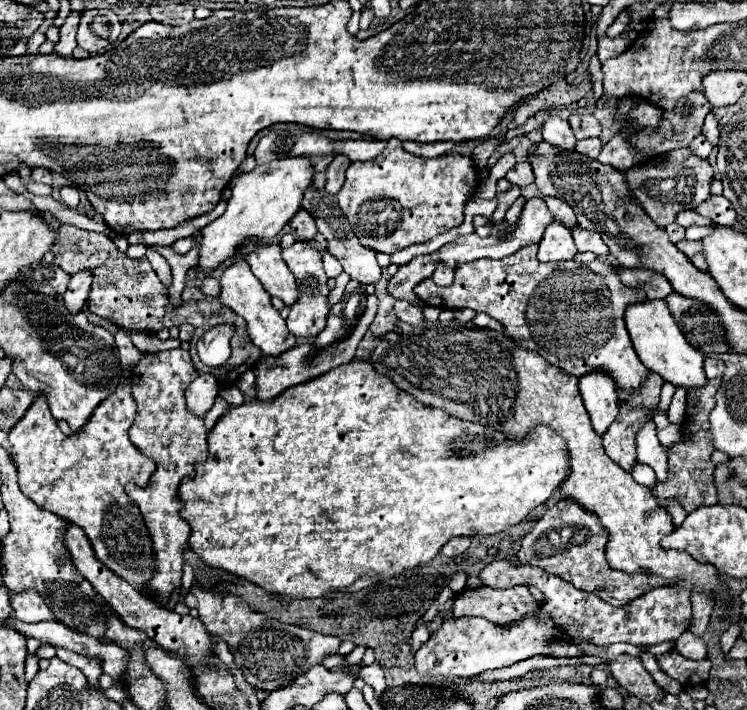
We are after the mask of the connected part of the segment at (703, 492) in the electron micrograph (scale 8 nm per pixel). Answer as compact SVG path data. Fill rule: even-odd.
M720 379L710 381L704 387L688 389L688 409L686 419L682 423L682 441L674 443L668 449L668 479L658 483L652 493L658 497L658 503L664 505L666 499L678 499L686 513L692 513L704 505L716 505L716 485L714 485L714 463L710 461L712 455L712 441L708 437L708 415L714 405L714 393L720 387Z

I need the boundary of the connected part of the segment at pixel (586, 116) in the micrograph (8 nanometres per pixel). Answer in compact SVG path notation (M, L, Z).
M572 113L568 117L568 123L578 139L588 139L588 137L600 137L600 123L592 113Z

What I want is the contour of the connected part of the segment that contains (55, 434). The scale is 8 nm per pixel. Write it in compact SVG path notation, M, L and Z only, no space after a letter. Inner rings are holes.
M122 381L116 391L94 409L78 433L64 435L48 409L46 397L36 395L26 415L10 429L8 451L16 463L24 495L38 507L82 527L92 541L96 557L144 593L144 589L148 589L148 577L152 577L152 547L144 519L136 503L126 495L124 483L148 483L156 471L156 463L142 455L128 439L134 415L136 401L130 395L130 383Z

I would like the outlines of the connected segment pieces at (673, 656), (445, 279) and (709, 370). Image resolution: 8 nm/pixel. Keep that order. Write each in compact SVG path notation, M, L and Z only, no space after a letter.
M672 649L670 653L658 655L656 661L666 675L680 681L684 687L690 687L690 685L696 685L696 683L706 683L706 679L708 679L710 659L694 661L694 659L680 655L676 649Z
M438 263L432 279L436 281L436 285L452 285L452 281L454 281L454 269L448 267L448 265L444 265L444 263L442 265Z
M706 359L704 361L704 371L706 371L706 379L710 381L714 377L722 377L724 371L726 371L726 365L720 359Z

